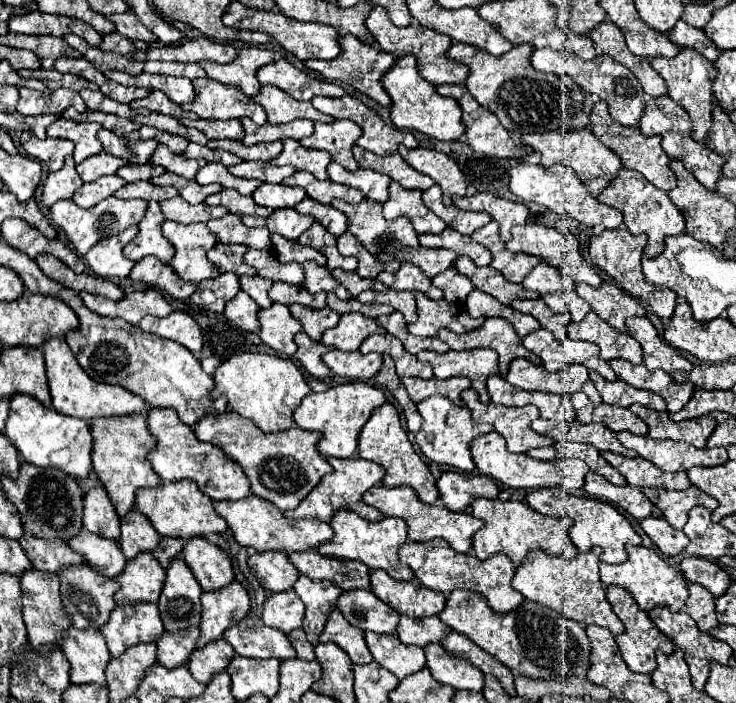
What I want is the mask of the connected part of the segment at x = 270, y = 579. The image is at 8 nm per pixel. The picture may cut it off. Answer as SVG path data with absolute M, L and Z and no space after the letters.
M257 552L249 556L249 568L267 592L291 590L299 578L297 568L285 552Z

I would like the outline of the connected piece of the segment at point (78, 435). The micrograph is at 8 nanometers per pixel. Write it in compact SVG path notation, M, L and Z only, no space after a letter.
M13 396L9 420L3 432L11 444L17 448L23 462L41 466L41 468L59 468L67 476L75 480L89 478L91 470L91 450L93 450L93 436L87 420L63 416L53 408L45 408L39 400L31 396Z

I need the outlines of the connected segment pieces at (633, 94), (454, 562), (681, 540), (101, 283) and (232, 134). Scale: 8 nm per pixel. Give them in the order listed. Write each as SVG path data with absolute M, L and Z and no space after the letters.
M543 48L543 50L535 50L531 54L531 66L539 72L553 72L553 74L559 74L559 76L569 76L583 90L597 94L601 100L605 100L609 104L609 114L621 126L637 126L643 112L645 112L649 96L643 92L641 82L637 80L637 76L629 68L611 60L611 56L599 54L591 62L583 62L583 60L579 60L579 56L575 56L571 52L559 52L559 50Z
M431 540L427 544L417 544L417 542L403 544L399 550L399 560L407 564L415 572L415 576L421 580L421 584L427 586L429 590L437 590L449 596L457 588L469 588L473 592L483 594L487 598L489 608L497 614L509 614L525 600L511 586L511 580L515 576L515 566L503 554L495 554L487 560L477 560L473 554L455 552L445 540Z
M645 518L641 522L643 532L653 540L653 544L667 556L675 556L685 550L687 546L687 536L683 530L673 528L665 518Z
M97 278L97 294L103 294L111 300L123 300L123 296L125 296L125 292L117 284L103 280L103 278Z
M191 120L187 126L197 128L205 132L209 140L215 138L231 138L231 140L241 140L243 138L243 126L239 120Z

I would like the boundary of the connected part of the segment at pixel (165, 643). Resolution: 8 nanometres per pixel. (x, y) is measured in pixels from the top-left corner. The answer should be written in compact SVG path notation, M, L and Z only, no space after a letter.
M187 628L183 632L165 632L157 644L157 662L167 670L185 666L195 650L199 628Z

